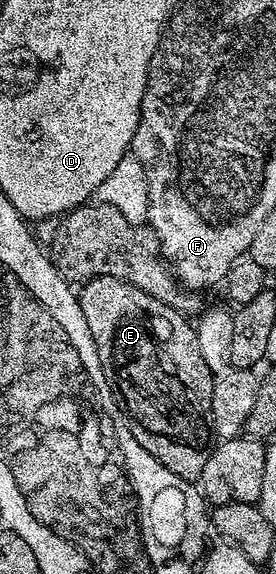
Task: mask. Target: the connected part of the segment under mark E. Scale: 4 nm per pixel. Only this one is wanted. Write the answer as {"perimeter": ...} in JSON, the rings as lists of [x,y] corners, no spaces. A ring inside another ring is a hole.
{"perimeter":[[[96,276],[94,280],[84,281],[79,288],[79,299],[103,374],[129,421],[135,442],[139,442],[147,454],[163,462],[171,474],[179,474],[179,478],[190,482],[196,481],[203,474],[203,466],[207,466],[207,458],[215,444],[213,426],[209,422],[215,374],[207,362],[203,362],[203,354],[199,354],[196,327],[185,321],[184,311],[159,302],[159,298],[153,298],[139,286],[119,278]]]}

